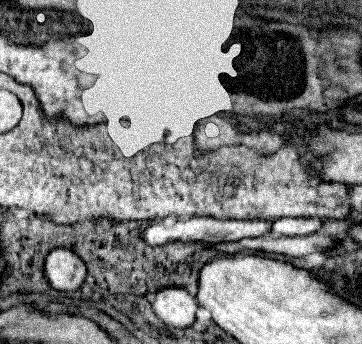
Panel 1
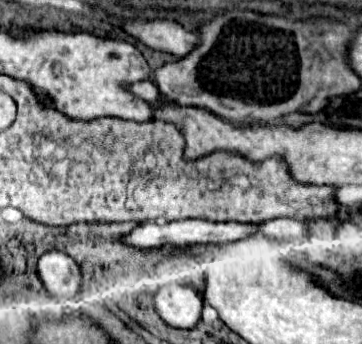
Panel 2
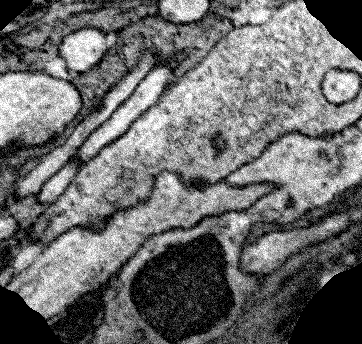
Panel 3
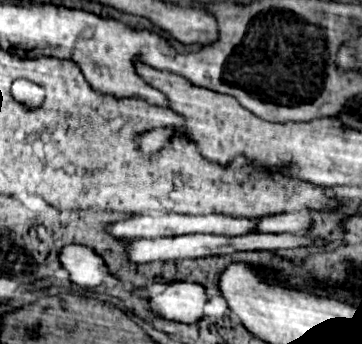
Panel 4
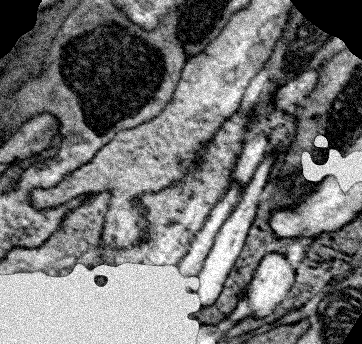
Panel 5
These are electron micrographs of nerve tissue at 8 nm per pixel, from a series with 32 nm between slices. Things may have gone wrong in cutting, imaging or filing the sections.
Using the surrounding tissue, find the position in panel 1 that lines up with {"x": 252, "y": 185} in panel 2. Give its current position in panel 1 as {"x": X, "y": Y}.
{"x": 258, "y": 184}

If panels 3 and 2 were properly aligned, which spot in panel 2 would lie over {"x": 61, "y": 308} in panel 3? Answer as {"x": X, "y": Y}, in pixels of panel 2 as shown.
{"x": 353, "y": 131}

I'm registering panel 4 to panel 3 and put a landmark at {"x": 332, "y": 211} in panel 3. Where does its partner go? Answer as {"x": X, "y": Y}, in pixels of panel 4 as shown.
{"x": 120, "y": 12}

